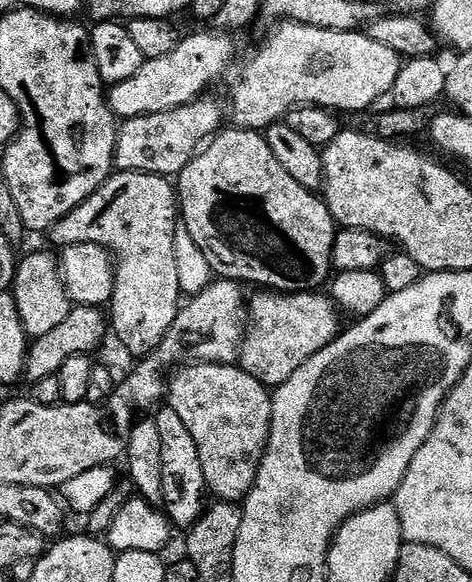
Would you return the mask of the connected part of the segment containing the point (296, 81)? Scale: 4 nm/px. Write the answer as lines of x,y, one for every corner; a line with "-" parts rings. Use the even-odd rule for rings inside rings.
283,21
278,24
276,31
271,31
267,35
267,40
248,57
243,63
243,68
235,75
235,80
231,83
231,115
235,118
234,126
245,131
266,132
267,128
273,123
278,123
286,116
288,111
294,107
310,105
313,107
325,107
332,112
340,113
358,113
370,109
373,101
377,97
390,91
393,81
397,81
397,73
401,66
401,57
397,53
393,53
393,49
388,49
386,45
381,45
377,41
373,41
362,30
357,31
334,31
333,29
321,29
313,25
305,25
304,23
292,23

